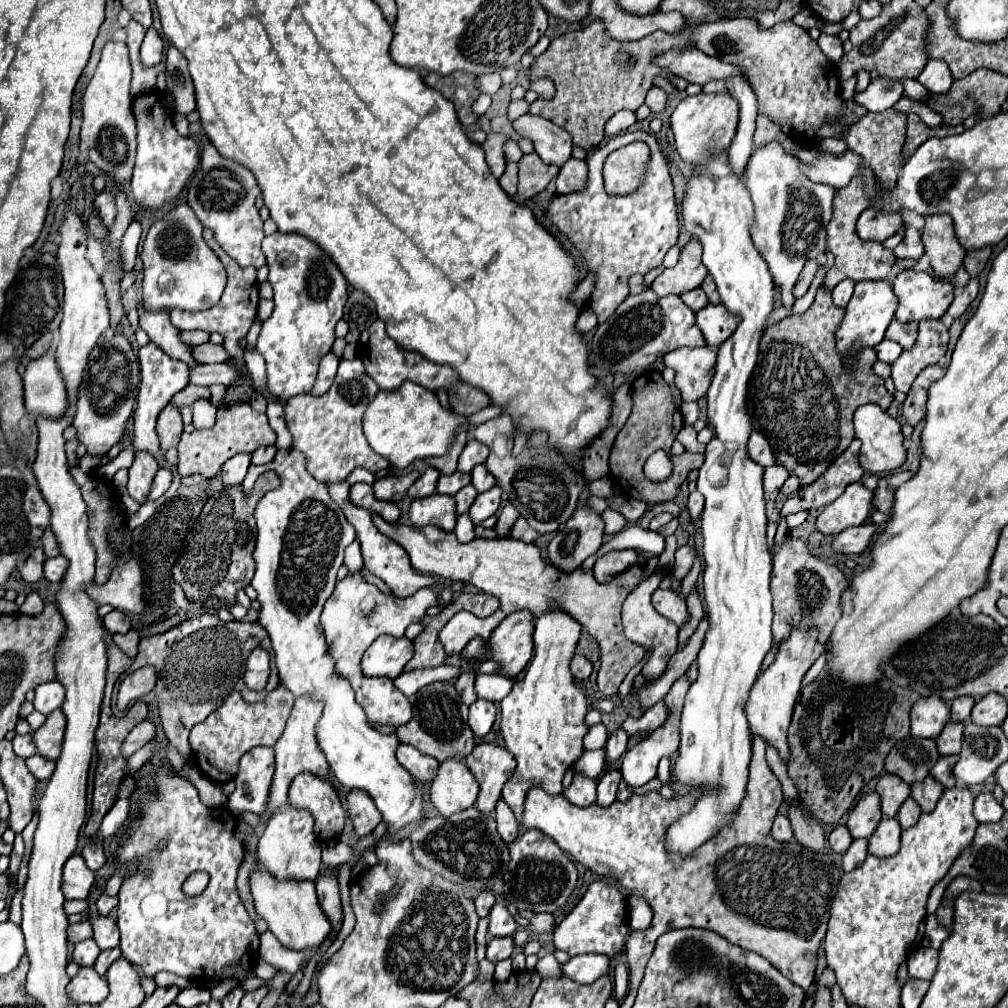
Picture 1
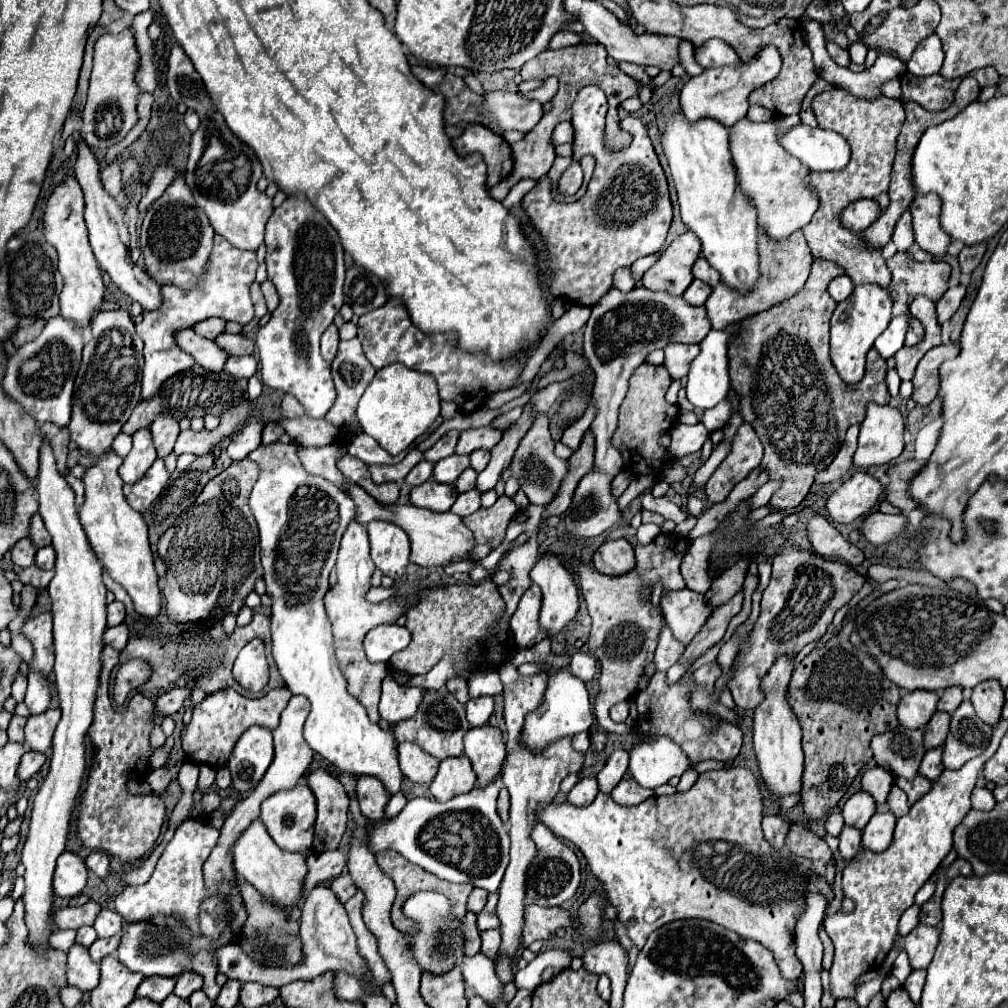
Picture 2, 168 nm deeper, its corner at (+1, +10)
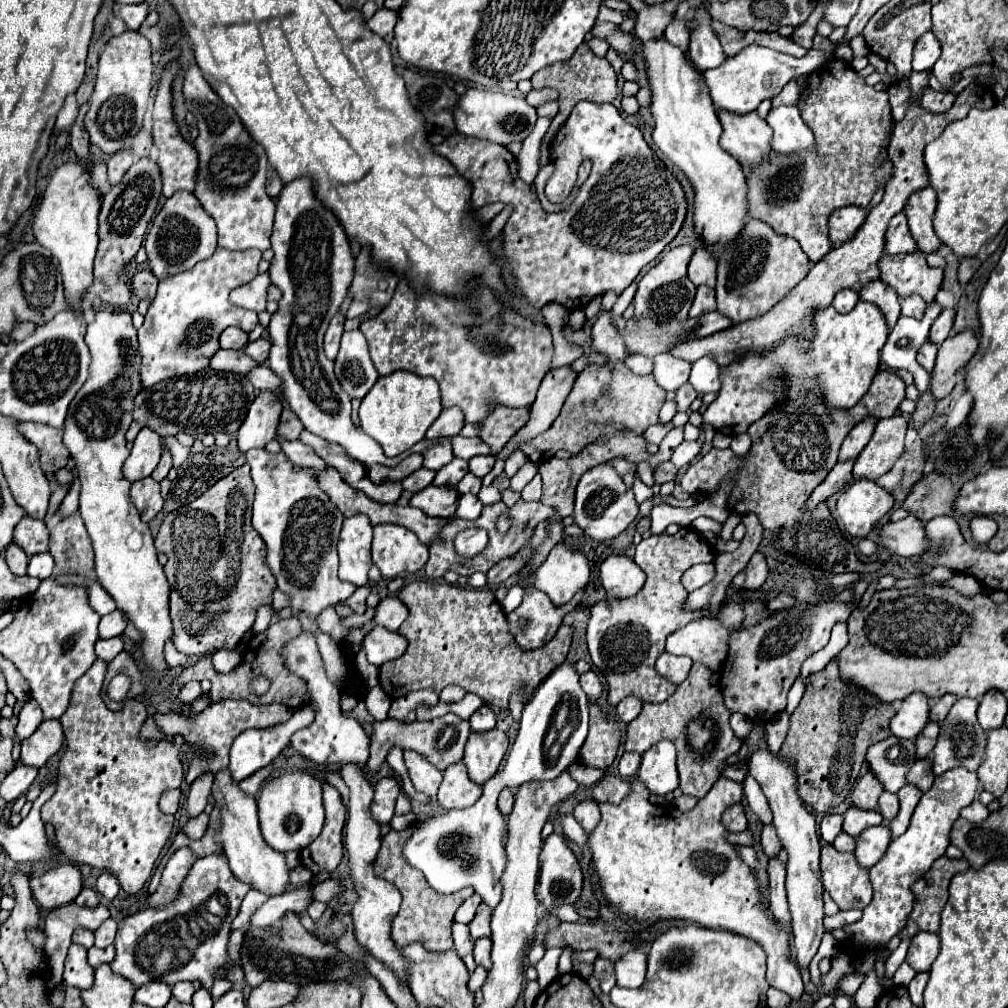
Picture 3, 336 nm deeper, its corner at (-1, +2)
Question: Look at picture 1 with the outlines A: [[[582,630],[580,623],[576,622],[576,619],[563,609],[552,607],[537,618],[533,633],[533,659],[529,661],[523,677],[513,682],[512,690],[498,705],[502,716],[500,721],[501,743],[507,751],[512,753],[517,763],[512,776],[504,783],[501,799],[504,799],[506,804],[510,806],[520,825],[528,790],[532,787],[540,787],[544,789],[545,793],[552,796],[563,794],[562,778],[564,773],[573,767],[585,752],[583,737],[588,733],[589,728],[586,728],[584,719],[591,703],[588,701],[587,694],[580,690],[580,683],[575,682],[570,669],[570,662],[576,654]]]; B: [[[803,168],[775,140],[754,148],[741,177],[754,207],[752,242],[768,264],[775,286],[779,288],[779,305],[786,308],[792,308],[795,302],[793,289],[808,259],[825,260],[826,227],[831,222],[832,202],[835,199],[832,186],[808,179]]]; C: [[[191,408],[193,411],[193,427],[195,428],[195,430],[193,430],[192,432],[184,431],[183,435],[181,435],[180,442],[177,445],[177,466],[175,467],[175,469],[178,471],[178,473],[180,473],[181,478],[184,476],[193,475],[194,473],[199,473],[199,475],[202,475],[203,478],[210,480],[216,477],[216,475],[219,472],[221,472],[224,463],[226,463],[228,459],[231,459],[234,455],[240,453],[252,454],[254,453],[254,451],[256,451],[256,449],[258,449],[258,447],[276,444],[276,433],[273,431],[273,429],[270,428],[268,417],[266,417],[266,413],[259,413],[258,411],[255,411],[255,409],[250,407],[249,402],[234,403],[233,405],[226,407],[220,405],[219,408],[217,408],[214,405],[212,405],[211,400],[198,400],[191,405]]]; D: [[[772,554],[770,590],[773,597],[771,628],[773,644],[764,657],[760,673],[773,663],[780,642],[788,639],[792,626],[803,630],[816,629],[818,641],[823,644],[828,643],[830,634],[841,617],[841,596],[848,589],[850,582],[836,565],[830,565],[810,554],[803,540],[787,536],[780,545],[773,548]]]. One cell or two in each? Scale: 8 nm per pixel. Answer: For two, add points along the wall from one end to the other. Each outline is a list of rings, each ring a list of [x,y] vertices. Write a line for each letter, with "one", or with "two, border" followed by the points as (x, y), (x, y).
A: one
B: one
C: two, border (218, 408), (215, 421), (210, 427), (195, 430)
D: one

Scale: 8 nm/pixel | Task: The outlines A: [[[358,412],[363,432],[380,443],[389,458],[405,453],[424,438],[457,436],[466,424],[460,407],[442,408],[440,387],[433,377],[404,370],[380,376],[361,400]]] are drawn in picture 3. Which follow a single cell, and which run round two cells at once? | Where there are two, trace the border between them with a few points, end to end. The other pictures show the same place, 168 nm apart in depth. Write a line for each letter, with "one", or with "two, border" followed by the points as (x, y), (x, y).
A: two, border (442, 408), (425, 432), (426, 437)

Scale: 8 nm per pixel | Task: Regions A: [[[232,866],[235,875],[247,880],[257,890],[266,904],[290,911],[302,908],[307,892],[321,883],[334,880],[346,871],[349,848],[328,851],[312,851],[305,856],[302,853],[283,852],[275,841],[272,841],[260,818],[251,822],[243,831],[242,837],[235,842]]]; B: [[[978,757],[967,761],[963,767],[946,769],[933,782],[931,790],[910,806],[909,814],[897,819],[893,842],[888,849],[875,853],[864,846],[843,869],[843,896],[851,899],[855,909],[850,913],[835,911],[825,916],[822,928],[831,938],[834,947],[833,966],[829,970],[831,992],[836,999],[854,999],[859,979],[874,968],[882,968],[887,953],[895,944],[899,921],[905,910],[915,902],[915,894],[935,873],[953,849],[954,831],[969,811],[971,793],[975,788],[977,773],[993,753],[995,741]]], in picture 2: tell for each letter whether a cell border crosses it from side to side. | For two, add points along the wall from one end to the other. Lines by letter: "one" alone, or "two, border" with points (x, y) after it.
A: two, border (306, 856), (307, 871), (304, 882), (306, 892)
B: one

